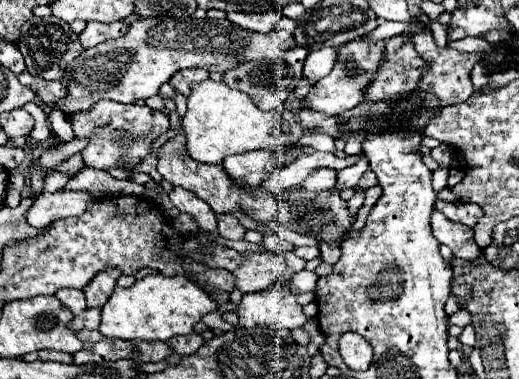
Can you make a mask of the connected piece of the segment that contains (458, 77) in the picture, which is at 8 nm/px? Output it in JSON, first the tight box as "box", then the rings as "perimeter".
{"box":[412,24,482,106],"perimeter":[[[428,24],[422,32],[412,36],[412,44],[414,44],[414,50],[420,54],[420,58],[426,62],[426,72],[422,74],[422,78],[418,82],[418,86],[422,90],[434,92],[440,98],[442,106],[452,106],[452,104],[458,104],[458,102],[466,102],[474,94],[474,86],[470,82],[470,72],[472,72],[474,64],[478,64],[482,60],[480,52],[458,52],[458,50],[448,48],[448,46],[438,48]]]}

